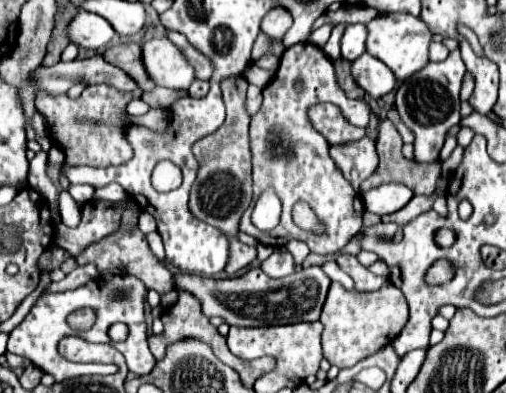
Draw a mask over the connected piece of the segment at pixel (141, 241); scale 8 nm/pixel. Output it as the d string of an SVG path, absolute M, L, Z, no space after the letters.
M133 198L127 200L127 210L123 212L123 218L121 218L121 228L117 232L113 232L111 236L87 246L83 250L83 254L77 254L75 256L75 262L79 266L87 264L87 262L95 262L99 272L101 274L115 274L115 276L123 276L123 274L133 274L137 276L141 282L145 282L147 288L151 290L157 290L159 294L163 292L169 292L173 290L173 274L163 266L161 260L157 260L149 246L147 246L147 240L145 240L145 234L137 228L137 218L139 218L139 212L141 208L133 202Z

